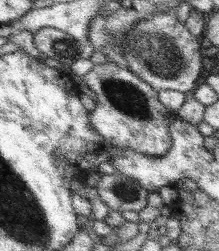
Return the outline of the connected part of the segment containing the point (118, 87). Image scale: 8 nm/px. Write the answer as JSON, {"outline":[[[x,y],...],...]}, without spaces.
{"outline":[[[107,60],[105,64],[93,64],[93,68],[77,80],[81,80],[95,94],[95,108],[91,112],[87,110],[87,118],[91,130],[99,138],[119,150],[127,148],[151,158],[159,158],[169,150],[169,146],[173,144],[173,140],[169,138],[171,114],[157,100],[157,92],[149,84],[139,80],[129,70],[117,68],[111,60]]]}

